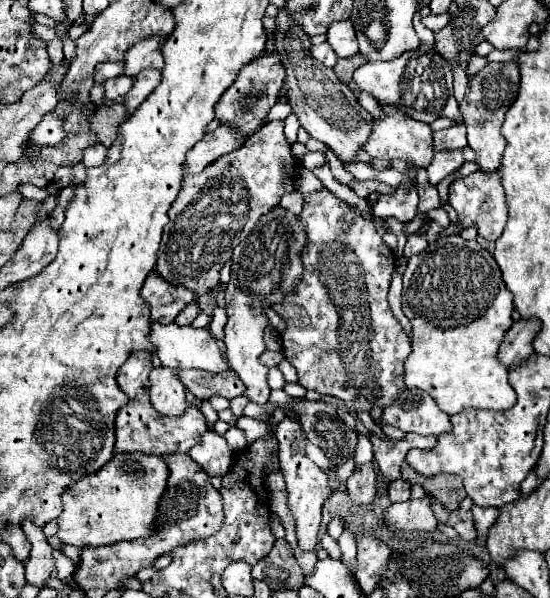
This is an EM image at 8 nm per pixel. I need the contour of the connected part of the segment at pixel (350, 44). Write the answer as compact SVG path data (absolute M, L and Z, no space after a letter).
M350 20L344 22L332 22L328 32L326 32L328 44L334 48L338 58L348 58L358 54L358 42L356 42L356 32Z

